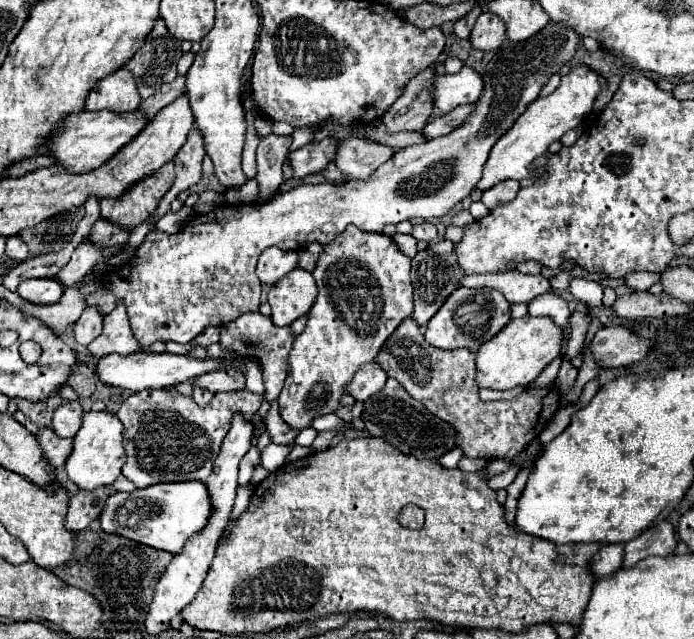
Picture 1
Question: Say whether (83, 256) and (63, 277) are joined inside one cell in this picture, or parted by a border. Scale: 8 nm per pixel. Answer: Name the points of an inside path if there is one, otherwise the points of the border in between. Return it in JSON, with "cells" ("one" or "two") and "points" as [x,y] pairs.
{"cells":"one","points":[[69,276]]}

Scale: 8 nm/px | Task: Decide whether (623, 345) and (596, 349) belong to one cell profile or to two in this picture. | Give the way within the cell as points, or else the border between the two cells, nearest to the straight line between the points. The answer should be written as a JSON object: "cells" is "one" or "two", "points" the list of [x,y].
{"cells":"one","points":[[610,347]]}

